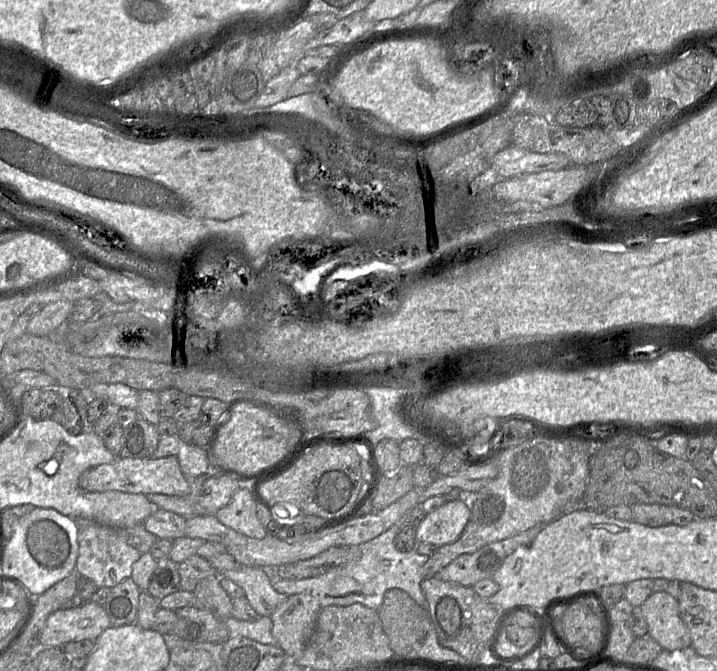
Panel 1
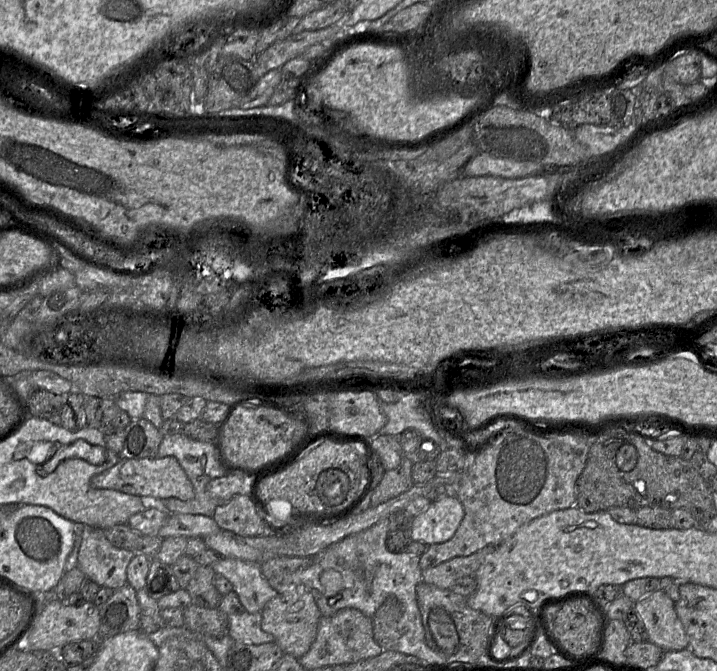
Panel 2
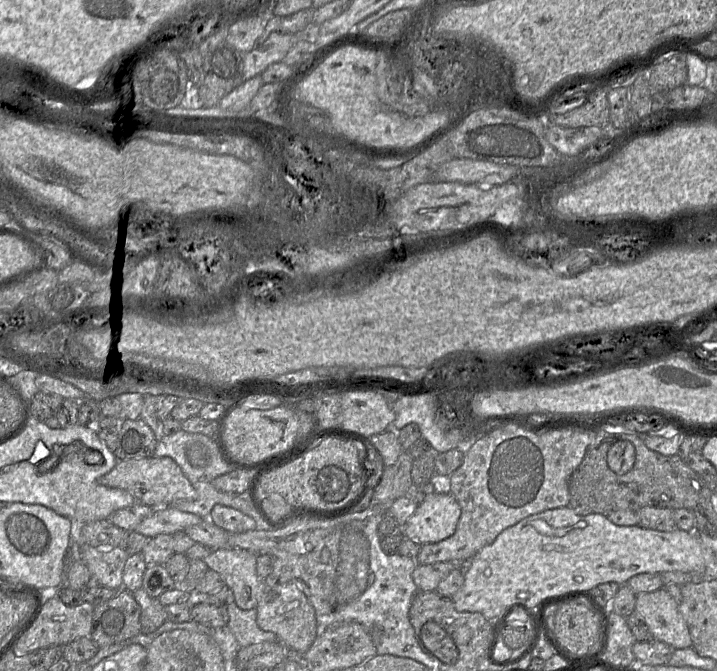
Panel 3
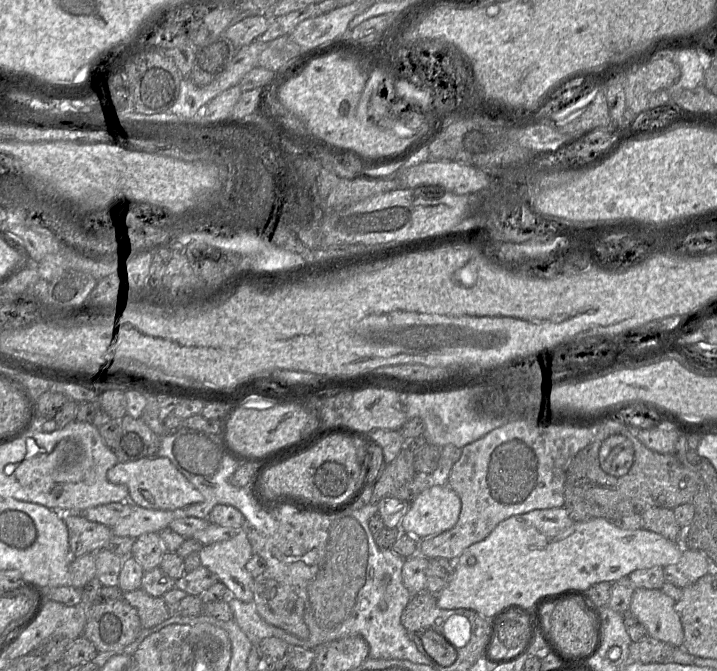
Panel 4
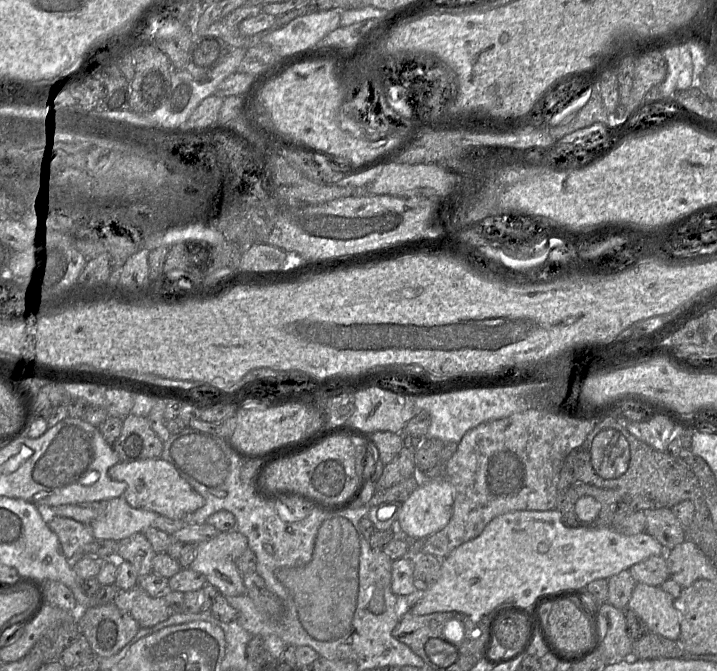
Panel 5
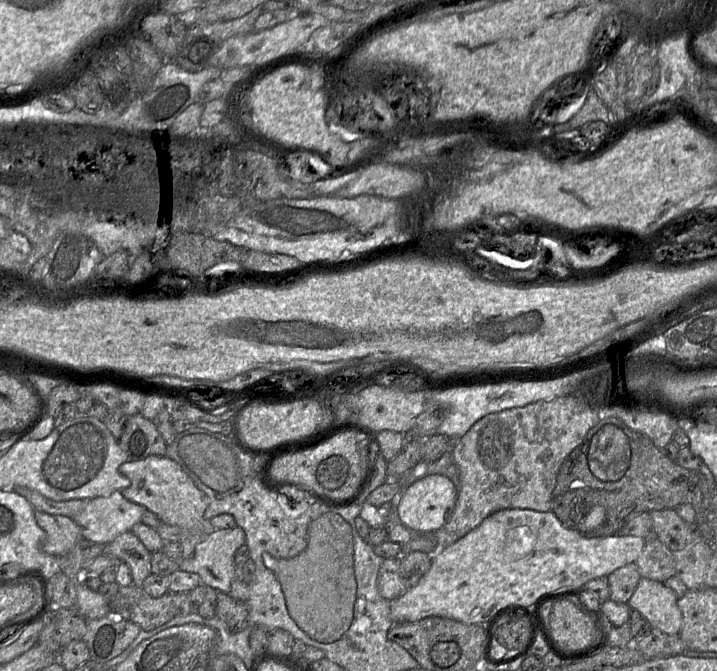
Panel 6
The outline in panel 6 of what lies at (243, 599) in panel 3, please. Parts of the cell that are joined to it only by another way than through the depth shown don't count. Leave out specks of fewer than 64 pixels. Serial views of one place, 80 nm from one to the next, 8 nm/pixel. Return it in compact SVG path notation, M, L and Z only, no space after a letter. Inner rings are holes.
M238 526L209 530L190 558L176 562L178 569L199 575L202 584L218 592L229 593L236 577L234 555L245 542L245 532Z

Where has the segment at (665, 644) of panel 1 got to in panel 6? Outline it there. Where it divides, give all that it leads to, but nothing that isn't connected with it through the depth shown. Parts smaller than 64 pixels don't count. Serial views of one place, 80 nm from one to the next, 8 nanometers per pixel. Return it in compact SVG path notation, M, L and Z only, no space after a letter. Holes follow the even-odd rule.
M642 578L627 604L638 611L652 629L669 635L679 635L682 628L682 613L675 592L663 582Z

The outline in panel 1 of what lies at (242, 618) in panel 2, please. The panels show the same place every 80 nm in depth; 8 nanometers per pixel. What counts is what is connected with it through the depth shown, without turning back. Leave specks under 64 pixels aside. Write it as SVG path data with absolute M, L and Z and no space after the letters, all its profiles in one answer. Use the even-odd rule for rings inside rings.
M232 616L222 619L229 630L229 637L246 637L262 644L278 645L272 634L271 617L260 616L256 621L238 620Z

